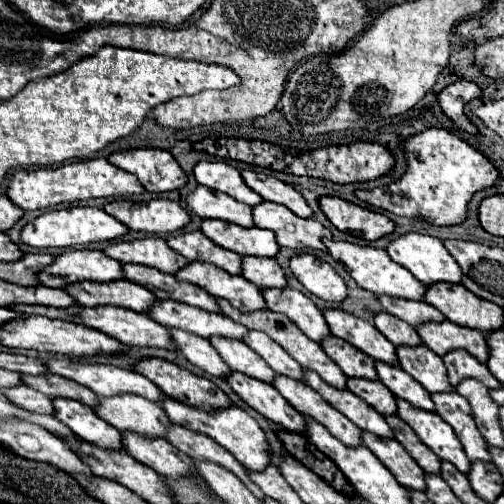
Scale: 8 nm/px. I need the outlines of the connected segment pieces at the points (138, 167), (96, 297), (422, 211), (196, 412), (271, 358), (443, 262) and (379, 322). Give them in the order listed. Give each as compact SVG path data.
M129 149L111 153L109 163L135 175L139 183L153 193L173 191L185 185L185 173L169 151L161 149Z
M127 279L97 283L97 281L81 281L75 285L67 285L65 289L77 305L97 307L97 305L117 305L137 313L145 313L157 299L151 291L143 289L143 285L135 285Z
M425 129L423 133L407 137L401 147L407 159L405 173L385 187L355 191L361 201L395 215L421 217L433 225L457 225L465 219L467 203L473 193L491 187L499 177L497 169L485 155L445 129Z
M167 395L159 401L159 405L165 409L165 413L167 413L167 417L171 421L175 421L175 423L187 427L187 429L193 429L193 431L209 435L221 447L231 451L235 455L235 459L241 465L245 465L247 469L261 471L261 469L265 469L269 465L269 443L265 439L265 433L257 425L257 421L249 413L245 413L241 407L231 405L231 407L225 407L225 409L205 411L205 409L199 409L199 407L189 407L185 403L181 403L181 401L173 401L173 397L167 397Z
M249 331L247 337L243 339L255 353L259 353L267 365L271 369L275 369L275 373L281 373L281 375L287 375L287 377L293 377L293 379L303 379L303 373L301 373L301 367L299 363L295 363L291 359L291 355L285 353L283 347L279 347L269 335L265 335L263 331Z
M407 233L391 241L385 251L395 263L409 269L423 285L439 281L461 283L461 269L443 247L441 239L421 233Z
M381 311L381 313L375 315L375 327L377 327L393 345L419 345L419 343L421 343L417 331L415 331L409 323L401 321L401 319L385 313L385 311Z

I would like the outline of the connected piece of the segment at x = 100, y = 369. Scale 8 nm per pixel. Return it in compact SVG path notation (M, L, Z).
M49 359L45 361L45 365L51 373L79 381L81 385L89 387L95 395L109 397L117 393L137 393L141 397L147 397L149 401L159 401L163 397L155 383L131 369L99 363L79 363L71 359Z

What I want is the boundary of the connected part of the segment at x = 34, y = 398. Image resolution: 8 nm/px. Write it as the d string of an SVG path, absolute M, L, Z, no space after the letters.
M19 385L19 387L9 387L9 389L1 389L1 393L19 409L27 409L29 413L53 413L53 403L47 395L27 387L27 385Z

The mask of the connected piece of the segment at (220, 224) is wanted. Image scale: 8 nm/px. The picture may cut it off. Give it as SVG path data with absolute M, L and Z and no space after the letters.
M203 219L201 231L219 247L235 251L239 255L275 257L279 251L275 235L259 227L245 229L221 219Z

